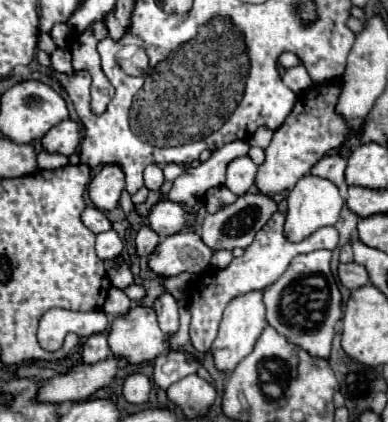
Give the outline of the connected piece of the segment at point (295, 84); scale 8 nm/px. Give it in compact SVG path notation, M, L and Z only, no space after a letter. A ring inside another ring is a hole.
M301 63L295 65L295 67L291 67L291 69L287 69L287 71L283 73L283 83L285 83L293 93L297 93L297 95L303 93L303 91L307 91L307 89L313 85L307 69L305 69Z

